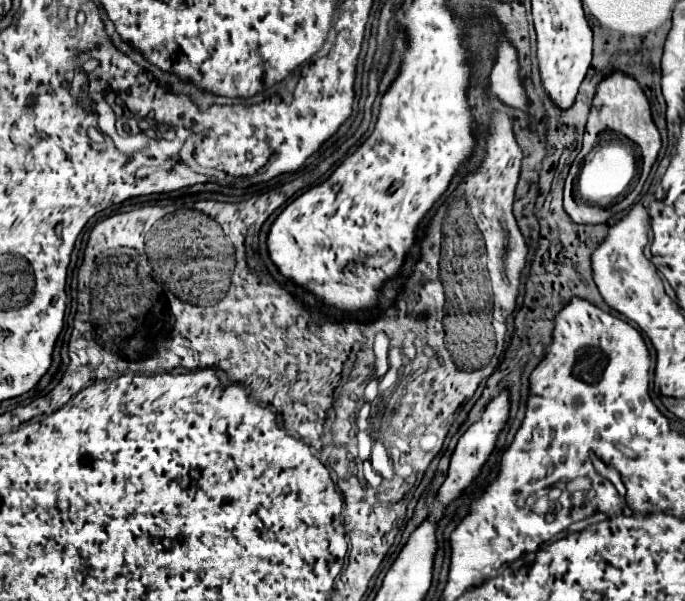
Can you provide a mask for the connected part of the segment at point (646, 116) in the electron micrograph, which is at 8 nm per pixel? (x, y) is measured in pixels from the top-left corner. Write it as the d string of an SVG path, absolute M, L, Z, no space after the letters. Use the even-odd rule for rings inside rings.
M615 70L613 74L609 74L607 78L603 78L597 84L591 114L589 114L589 120L585 126L585 136L583 136L585 152L589 152L589 148L597 144L597 136L603 130L615 130L619 134L625 134L631 142L635 142L641 148L641 178L645 180L653 162L657 160L657 154L661 148L661 138L659 138L657 126L651 120L651 108L649 108L649 100L645 96L645 92L641 90L641 86L637 84L637 80L633 76L619 72L619 70Z

